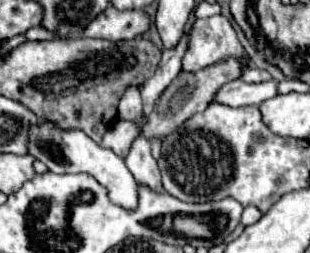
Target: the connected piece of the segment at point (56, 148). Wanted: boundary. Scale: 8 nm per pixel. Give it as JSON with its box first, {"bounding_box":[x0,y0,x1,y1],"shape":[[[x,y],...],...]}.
{"bounding_box":[28,120,138,208],"shape":[[[50,120],[32,124],[28,128],[28,154],[44,162],[48,170],[54,174],[68,174],[68,172],[70,174],[78,174],[78,172],[92,174],[98,182],[102,182],[102,186],[110,190],[110,200],[118,206],[134,208],[138,204],[136,182],[126,162],[120,156],[116,156],[110,148],[102,148],[98,142],[86,136],[80,128],[56,128],[56,124]]]}

